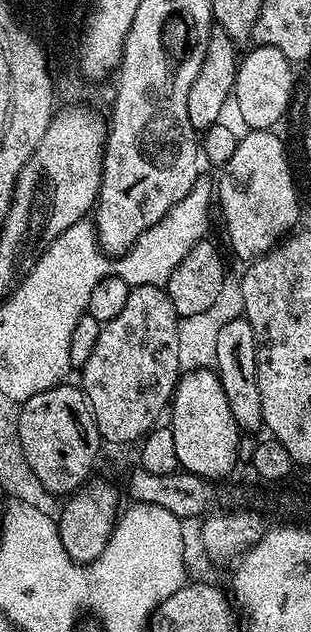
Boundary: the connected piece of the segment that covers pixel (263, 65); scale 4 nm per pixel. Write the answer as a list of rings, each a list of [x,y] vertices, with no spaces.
[[[258,45],[247,56],[240,58],[235,73],[233,103],[239,106],[239,115],[252,131],[265,131],[278,128],[287,106],[291,103],[291,94],[295,91],[295,71],[293,61],[281,53],[281,49]]]

